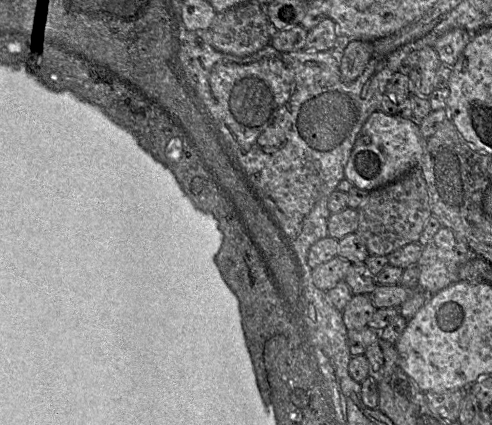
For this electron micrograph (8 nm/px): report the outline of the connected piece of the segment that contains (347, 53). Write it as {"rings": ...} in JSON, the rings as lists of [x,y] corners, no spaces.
{"rings":[[[350,40],[342,46],[342,58],[340,60],[340,74],[344,82],[352,82],[366,68],[370,59],[374,56],[371,41]]]}

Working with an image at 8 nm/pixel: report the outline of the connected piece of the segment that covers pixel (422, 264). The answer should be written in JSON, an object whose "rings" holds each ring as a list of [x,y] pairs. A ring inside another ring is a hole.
{"rings":[[[441,227],[423,246],[417,262],[419,289],[433,295],[459,281],[461,266],[473,258],[469,246],[449,228]]]}

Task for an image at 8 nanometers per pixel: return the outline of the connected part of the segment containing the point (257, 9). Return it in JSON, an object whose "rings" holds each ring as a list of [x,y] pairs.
{"rings":[[[256,1],[242,3],[217,13],[210,30],[212,32],[212,46],[220,52],[235,56],[255,54],[270,44],[273,34],[272,24],[265,6]]]}

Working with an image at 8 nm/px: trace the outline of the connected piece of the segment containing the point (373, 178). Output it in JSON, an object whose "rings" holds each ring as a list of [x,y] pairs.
{"rings":[[[373,112],[364,123],[348,162],[345,178],[362,190],[372,191],[396,181],[412,168],[420,166],[426,139],[421,135],[419,122],[413,118]]]}

